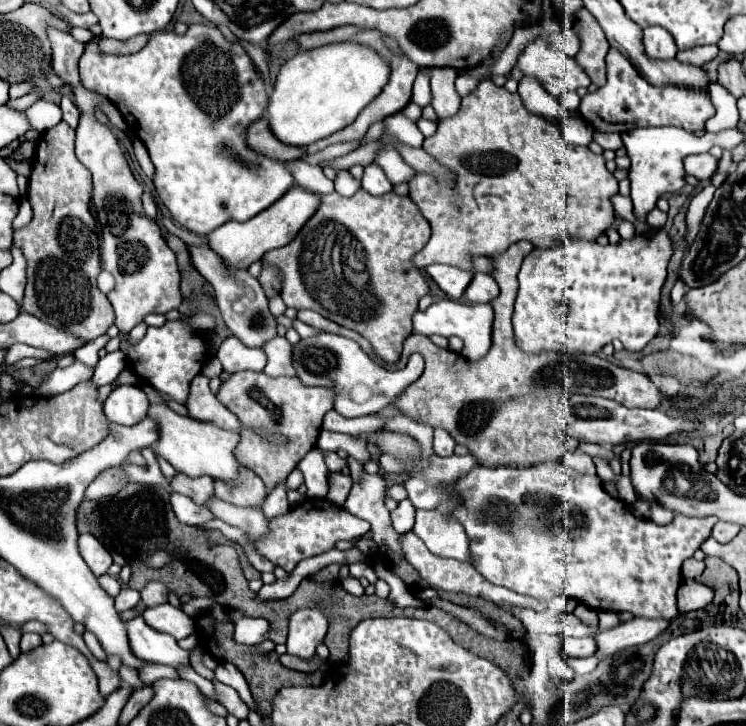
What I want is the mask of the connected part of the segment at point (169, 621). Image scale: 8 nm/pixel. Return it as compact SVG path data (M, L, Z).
M171 603L149 607L143 611L143 617L149 625L157 627L163 633L169 633L177 641L195 633L195 619L191 619L189 615L185 615L181 609L173 607Z

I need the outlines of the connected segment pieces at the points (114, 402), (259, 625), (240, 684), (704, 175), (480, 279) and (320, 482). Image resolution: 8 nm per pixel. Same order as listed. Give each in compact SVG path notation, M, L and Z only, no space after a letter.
M119 385L105 401L105 415L111 423L135 425L147 417L149 399L141 387Z
M245 617L235 621L235 639L239 643L247 643L247 645L263 643L269 639L269 631L271 625L263 617Z
M219 663L219 665L217 665L217 669L215 669L215 677L217 677L221 683L231 685L231 687L239 693L239 697L249 705L249 709L255 709L255 705L253 705L253 697L251 697L249 687L247 687L247 681L245 681L243 673L239 673L239 671L237 671L237 667L235 667L235 665Z
M703 153L703 155L691 155L685 159L685 167L689 175L695 175L701 181L711 179L717 173L717 163L719 159L713 157L711 153Z
M475 273L473 281L465 291L465 299L469 303L491 303L497 295L499 295L499 285L487 273Z
M319 449L309 451L299 463L297 469L303 473L305 477L305 485L309 489L309 497L311 499L323 499L327 495L327 467L323 461L323 455Z

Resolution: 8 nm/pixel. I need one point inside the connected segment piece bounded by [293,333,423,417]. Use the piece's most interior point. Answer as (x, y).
(363, 387)

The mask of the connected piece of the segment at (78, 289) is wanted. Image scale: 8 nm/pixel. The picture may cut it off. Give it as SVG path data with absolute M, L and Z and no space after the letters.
M61 121L53 129L39 137L33 173L29 177L29 203L33 207L33 219L15 231L13 245L19 247L27 259L27 287L23 297L23 309L43 309L51 311L51 321L67 321L67 331L81 341L93 341L103 335L115 321L113 307L109 299L97 289L99 265L99 239L95 231L95 221L89 211L91 201L91 173L79 163L73 153L75 129Z

